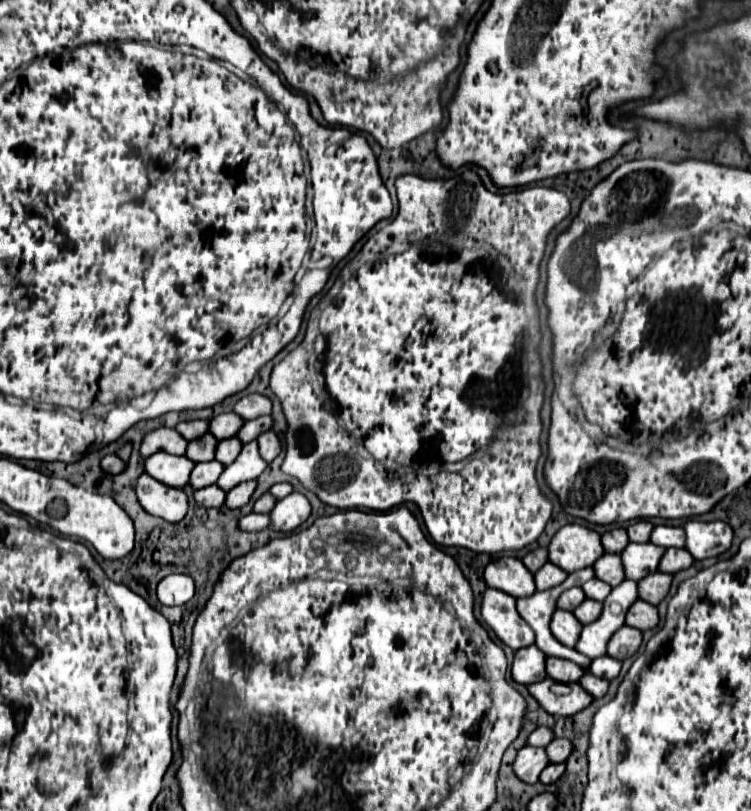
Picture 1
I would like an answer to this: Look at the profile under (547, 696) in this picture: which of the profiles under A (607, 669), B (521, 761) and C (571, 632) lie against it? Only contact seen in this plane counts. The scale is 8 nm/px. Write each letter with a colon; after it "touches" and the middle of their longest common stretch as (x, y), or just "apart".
A: apart
B: apart
C: apart

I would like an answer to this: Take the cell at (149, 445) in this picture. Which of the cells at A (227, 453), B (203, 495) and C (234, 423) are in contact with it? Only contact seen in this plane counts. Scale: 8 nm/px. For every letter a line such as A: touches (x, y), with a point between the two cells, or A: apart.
A: apart
B: apart
C: apart

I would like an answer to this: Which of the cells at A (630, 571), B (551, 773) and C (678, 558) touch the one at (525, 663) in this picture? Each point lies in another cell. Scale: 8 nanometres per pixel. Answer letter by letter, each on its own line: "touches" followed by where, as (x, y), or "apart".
A: apart
B: apart
C: apart

